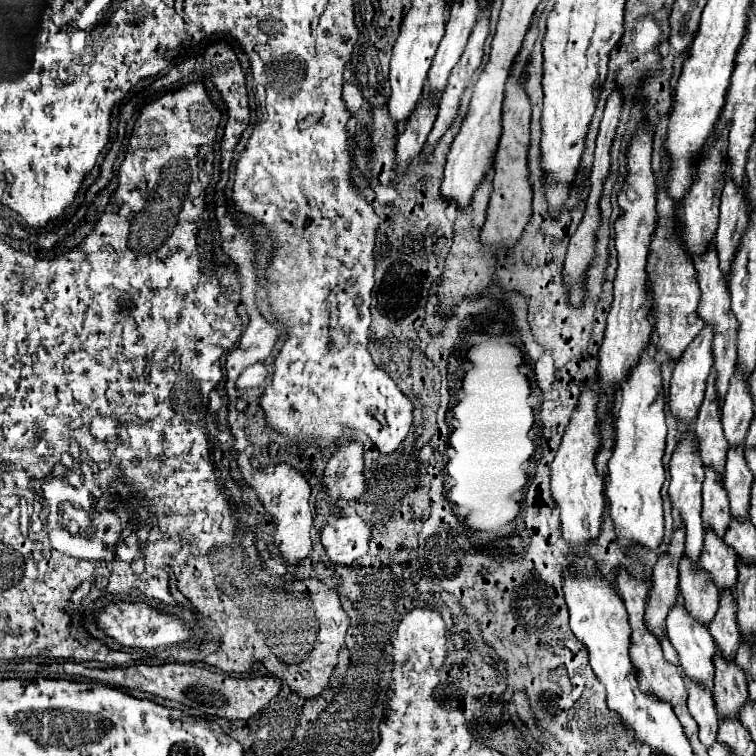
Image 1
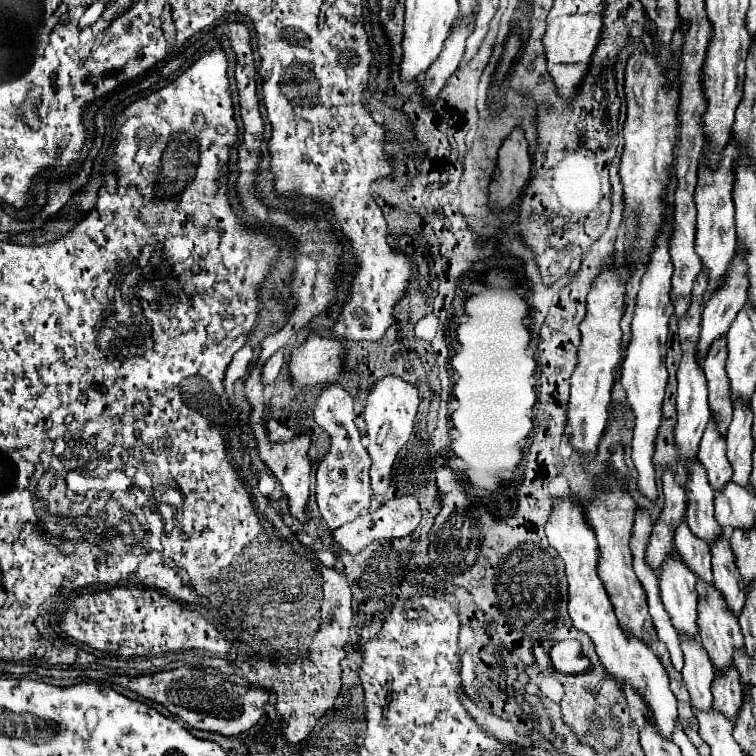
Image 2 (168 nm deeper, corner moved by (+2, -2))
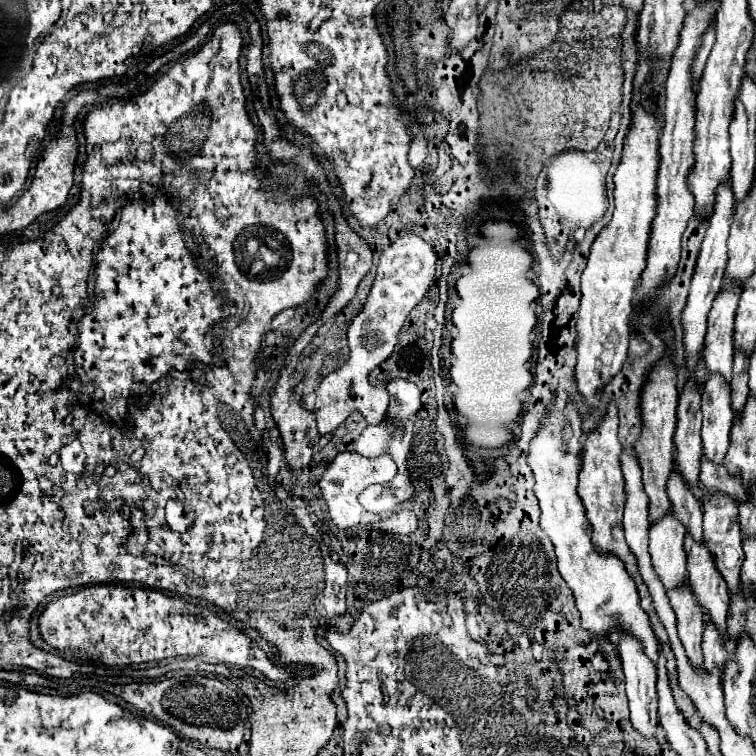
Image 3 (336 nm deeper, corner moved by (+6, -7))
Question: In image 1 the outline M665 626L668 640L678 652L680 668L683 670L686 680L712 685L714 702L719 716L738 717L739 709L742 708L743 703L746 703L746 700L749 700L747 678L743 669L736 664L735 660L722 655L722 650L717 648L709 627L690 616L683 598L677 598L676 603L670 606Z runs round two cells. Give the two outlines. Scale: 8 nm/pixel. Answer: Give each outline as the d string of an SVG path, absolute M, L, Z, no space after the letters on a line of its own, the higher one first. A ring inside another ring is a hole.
M679 597L674 605L670 606L670 611L665 619L666 635L680 660L680 668L686 680L698 681L702 684L713 684L714 665L713 658L717 645L710 634L709 627L699 623L695 617L690 616L683 598Z
M716 649L713 658L714 679L712 690L719 716L736 716L743 703L749 700L747 678L735 660L722 655Z

